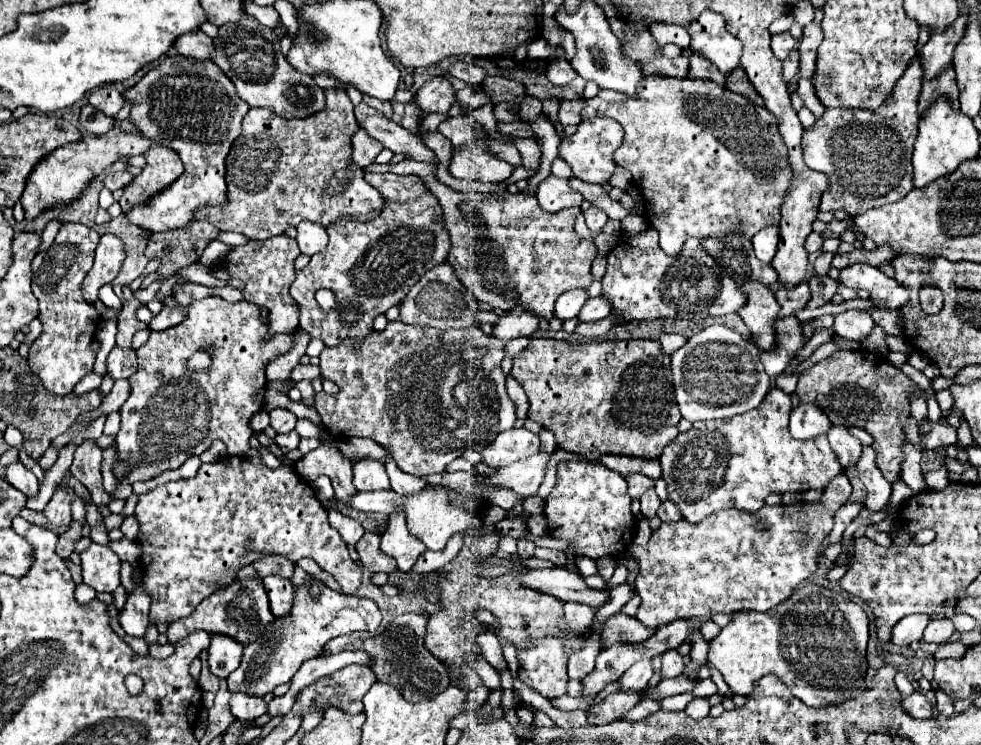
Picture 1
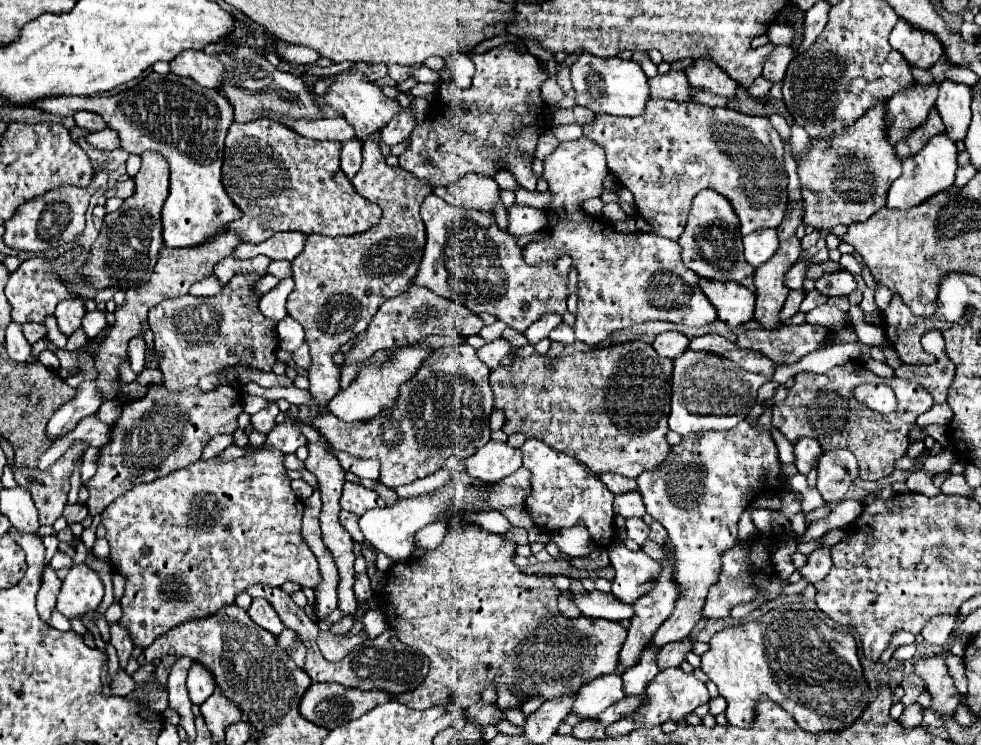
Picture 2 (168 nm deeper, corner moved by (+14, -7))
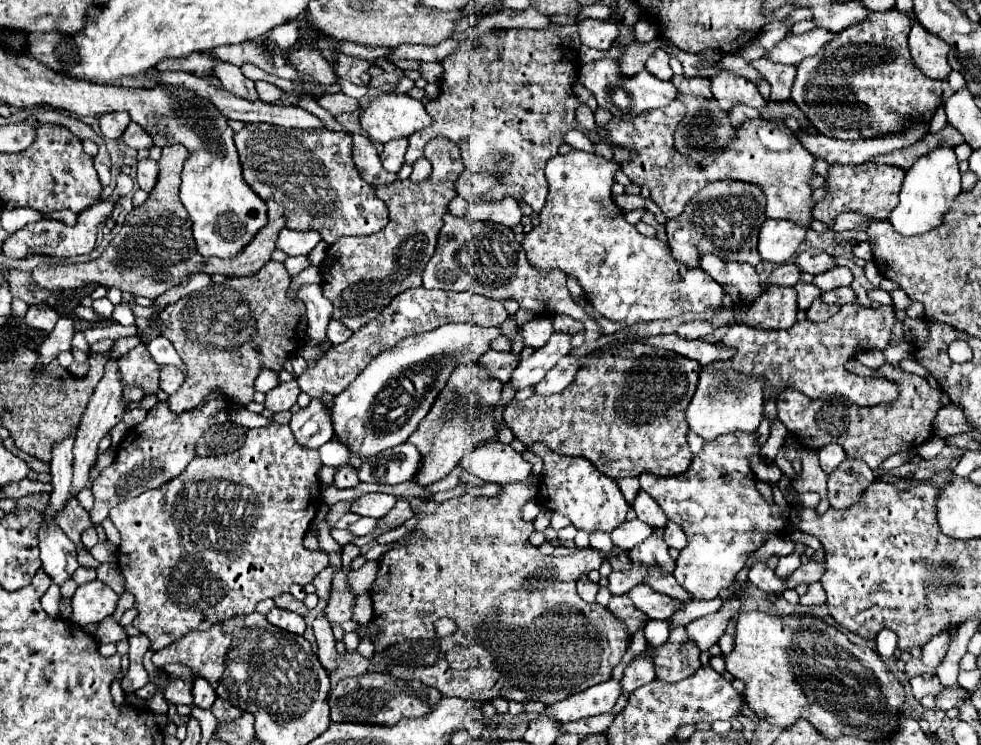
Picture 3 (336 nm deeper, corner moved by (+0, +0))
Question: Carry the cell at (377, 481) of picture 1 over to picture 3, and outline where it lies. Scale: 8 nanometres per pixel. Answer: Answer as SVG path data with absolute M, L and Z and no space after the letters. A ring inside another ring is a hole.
M367 493L367 495L361 495L359 499L353 501L351 505L351 511L361 515L361 517L385 517L393 505L395 505L397 497L393 495L385 495L385 493Z

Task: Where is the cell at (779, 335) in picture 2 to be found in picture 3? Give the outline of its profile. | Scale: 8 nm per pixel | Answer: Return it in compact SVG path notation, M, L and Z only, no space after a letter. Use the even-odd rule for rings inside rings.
M843 305L829 321L797 321L791 329L785 331L763 331L735 323L719 341L721 345L735 347L735 357L727 361L713 361L711 365L705 365L705 369L735 369L747 375L767 377L767 393L763 393L765 399L777 399L781 391L793 387L809 399L841 395L855 405L871 407L877 403L890 403L899 395L896 383L881 377L859 377L855 373L849 373L845 369L845 363L859 351L887 349L893 323L893 307L867 309L861 305Z

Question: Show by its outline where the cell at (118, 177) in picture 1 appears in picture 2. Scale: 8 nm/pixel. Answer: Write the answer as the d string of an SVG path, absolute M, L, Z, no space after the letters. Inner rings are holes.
M129 178L127 182L115 182L115 186L111 186L109 190L105 190L105 198L121 198L121 200L125 200L125 198L129 198L133 194L133 178Z

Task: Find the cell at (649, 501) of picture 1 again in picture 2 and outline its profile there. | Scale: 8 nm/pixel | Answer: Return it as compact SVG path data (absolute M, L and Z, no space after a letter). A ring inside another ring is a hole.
M627 518L625 526L627 526L627 536L635 540L639 546L643 546L649 534L649 526L643 522L643 518Z

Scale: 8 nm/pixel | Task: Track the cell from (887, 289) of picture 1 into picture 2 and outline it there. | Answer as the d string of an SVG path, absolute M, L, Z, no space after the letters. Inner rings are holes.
M847 270L825 274L815 282L815 288L825 296L847 296L857 290L857 280Z

